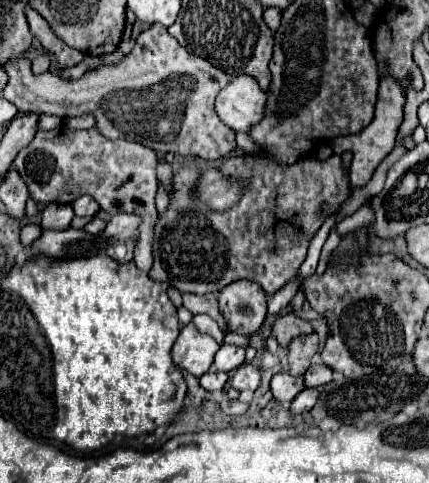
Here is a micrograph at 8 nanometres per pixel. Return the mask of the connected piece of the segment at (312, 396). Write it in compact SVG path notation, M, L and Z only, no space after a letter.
M303 389L291 403L291 413L305 413L311 411L319 397L319 389Z

